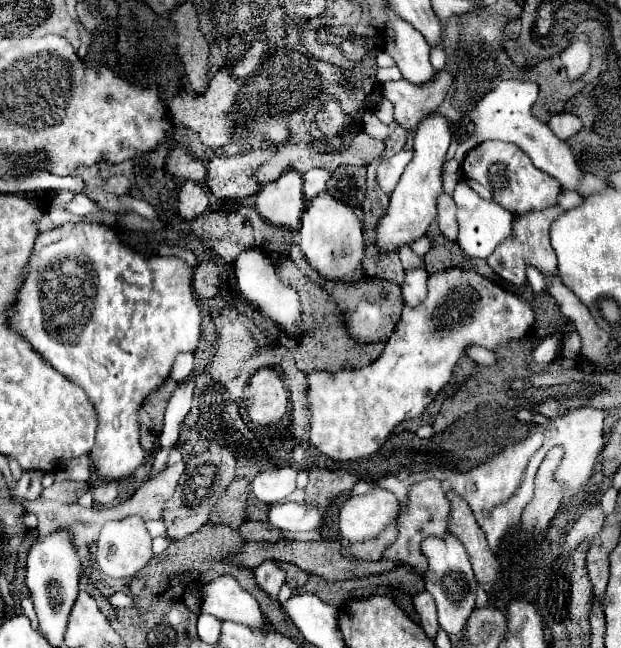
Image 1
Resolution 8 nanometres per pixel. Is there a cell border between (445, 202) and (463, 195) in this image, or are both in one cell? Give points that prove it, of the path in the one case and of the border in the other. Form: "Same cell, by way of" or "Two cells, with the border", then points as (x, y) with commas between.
Two cells, with the border (452, 196), (457, 206), (456, 216), (459, 226), (459, 236), (457, 241)

